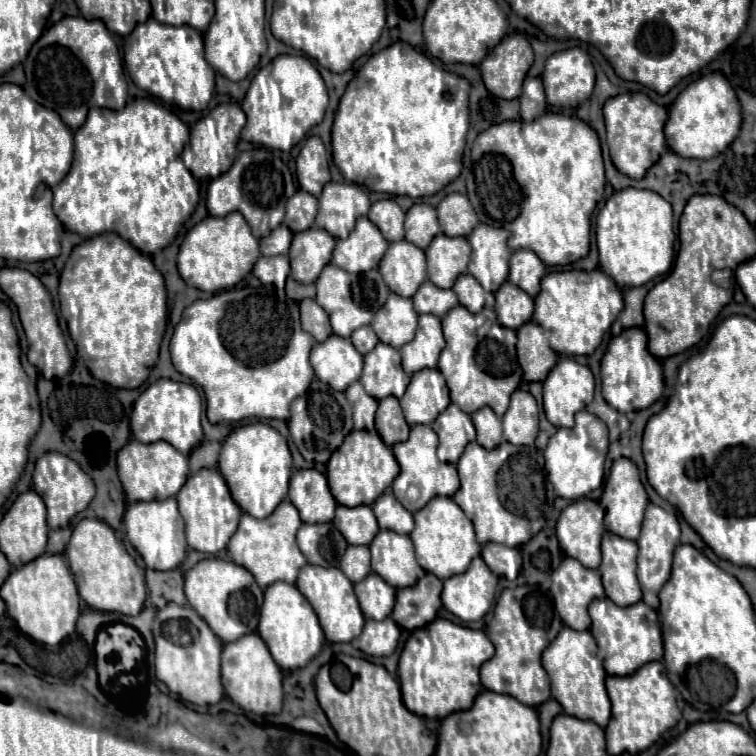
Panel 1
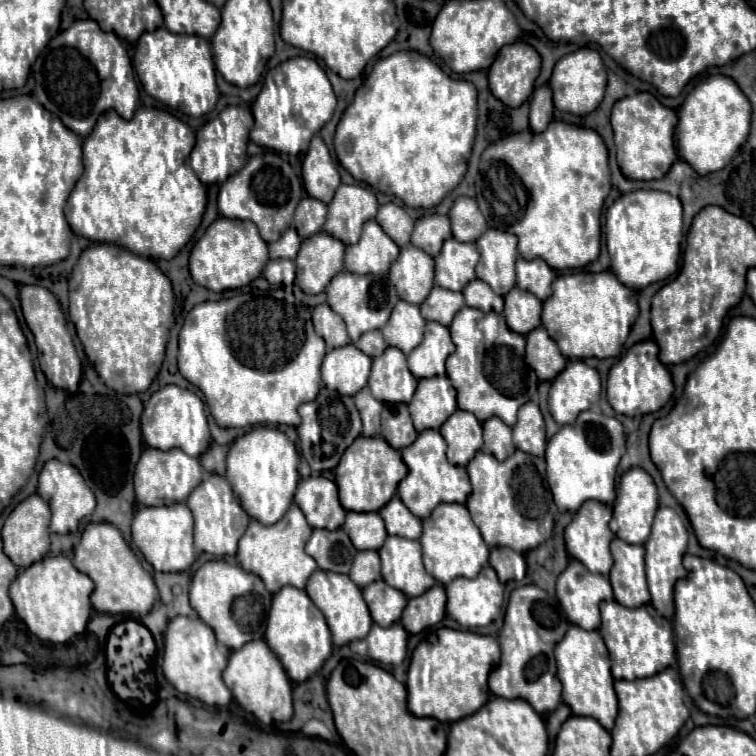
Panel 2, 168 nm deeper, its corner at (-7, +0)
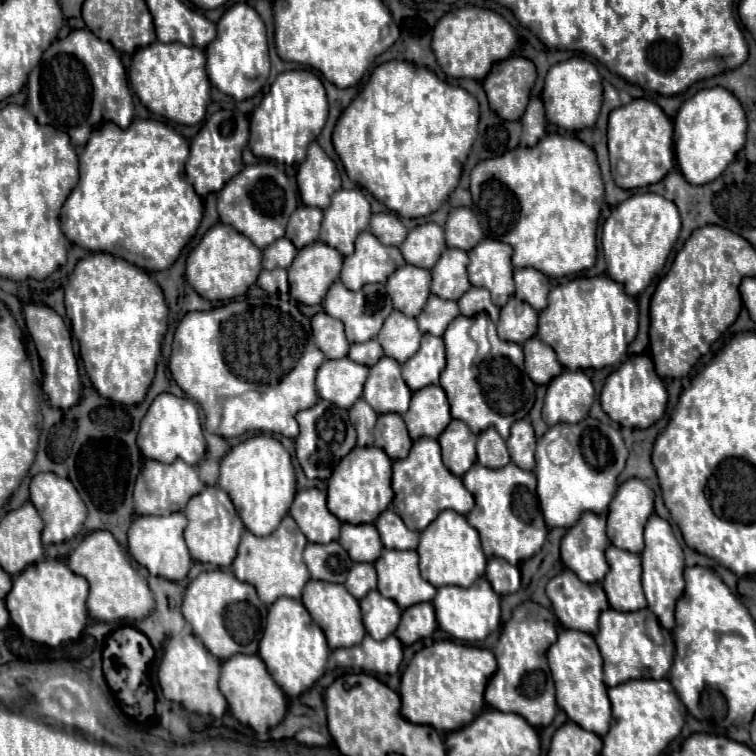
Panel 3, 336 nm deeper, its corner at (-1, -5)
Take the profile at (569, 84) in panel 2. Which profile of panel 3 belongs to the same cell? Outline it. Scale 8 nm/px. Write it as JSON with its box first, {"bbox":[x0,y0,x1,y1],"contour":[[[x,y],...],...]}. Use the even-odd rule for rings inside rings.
{"bbox":[542,56,602,130],"contour":[[[580,56],[554,64],[546,76],[542,100],[546,106],[546,116],[552,124],[558,124],[566,130],[582,130],[594,126],[602,104],[602,80],[596,66]]]}

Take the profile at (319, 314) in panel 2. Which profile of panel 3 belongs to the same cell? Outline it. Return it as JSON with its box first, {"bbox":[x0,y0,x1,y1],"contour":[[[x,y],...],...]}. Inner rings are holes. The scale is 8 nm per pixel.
{"bbox":[312,312,348,358],"contour":[[[326,312],[312,316],[312,336],[326,358],[344,358],[348,354],[348,342],[342,322],[328,316]]]}

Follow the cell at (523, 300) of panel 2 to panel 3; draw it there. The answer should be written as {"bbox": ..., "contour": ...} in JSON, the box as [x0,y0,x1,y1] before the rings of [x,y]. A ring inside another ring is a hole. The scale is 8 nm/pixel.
{"bbox":[498,296,538,344],"contour":[[[512,296],[506,302],[506,306],[502,306],[498,320],[498,336],[502,340],[522,344],[536,334],[536,326],[538,312],[528,302],[522,302],[516,296]]]}

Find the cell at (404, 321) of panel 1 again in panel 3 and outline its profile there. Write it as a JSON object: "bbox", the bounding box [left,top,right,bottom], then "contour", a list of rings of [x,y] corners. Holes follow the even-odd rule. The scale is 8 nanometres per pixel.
{"bbox":[376,310,422,364],"contour":[[[394,310],[386,318],[376,340],[384,348],[386,356],[402,364],[406,362],[406,358],[410,358],[410,354],[414,354],[414,350],[418,350],[420,338],[422,338],[422,332],[418,330],[416,320],[402,314],[400,310]]]}

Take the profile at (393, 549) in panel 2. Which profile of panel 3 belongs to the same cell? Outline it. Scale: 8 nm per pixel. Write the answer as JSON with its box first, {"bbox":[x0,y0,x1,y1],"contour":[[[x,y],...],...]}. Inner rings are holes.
{"bbox":[374,548,436,608],"contour":[[[384,548],[374,566],[378,572],[378,592],[398,602],[400,608],[414,606],[414,602],[432,602],[436,588],[422,580],[416,550]]]}

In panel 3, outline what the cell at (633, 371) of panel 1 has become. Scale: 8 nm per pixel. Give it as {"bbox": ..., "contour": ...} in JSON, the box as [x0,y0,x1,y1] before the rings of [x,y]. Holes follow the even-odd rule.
{"bbox":[600,354,666,428],"contour":[[[632,354],[624,360],[604,382],[600,402],[602,410],[624,428],[648,428],[664,416],[666,410],[666,388],[654,372],[654,362],[648,354]]]}

